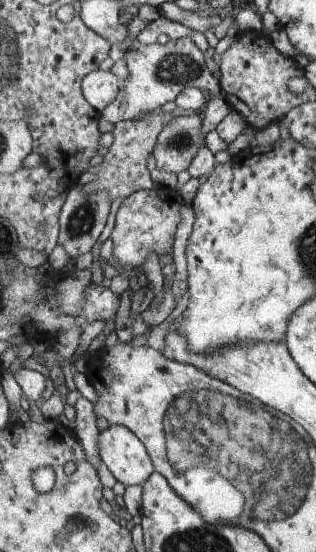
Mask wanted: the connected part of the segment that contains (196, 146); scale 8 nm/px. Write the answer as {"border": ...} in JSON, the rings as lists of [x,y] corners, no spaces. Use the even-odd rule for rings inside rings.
{"border":[[[196,115],[171,120],[159,134],[153,155],[156,168],[178,174],[188,171],[205,146],[205,134],[201,135],[203,120]]]}

